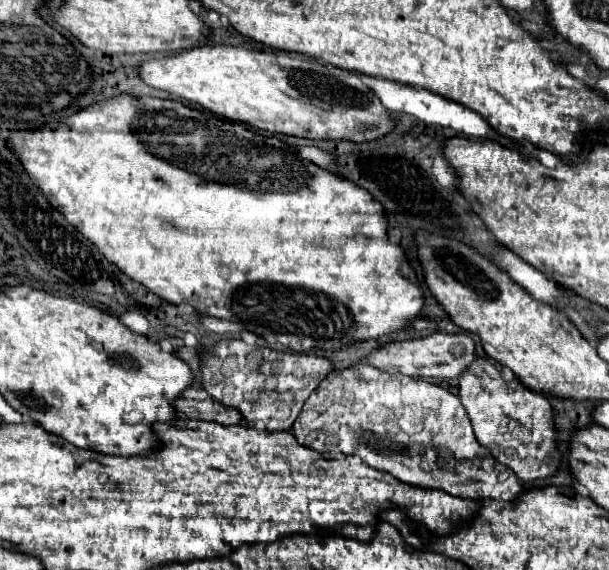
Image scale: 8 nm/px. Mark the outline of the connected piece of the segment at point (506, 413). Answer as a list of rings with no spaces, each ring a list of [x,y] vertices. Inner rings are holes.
[[[476,356],[470,368],[460,374],[458,390],[470,414],[476,438],[494,454],[498,452],[498,460],[510,466],[522,482],[546,478],[556,472],[560,454],[556,452],[552,406],[546,396],[526,388],[520,380],[504,382],[496,366],[482,356]]]

